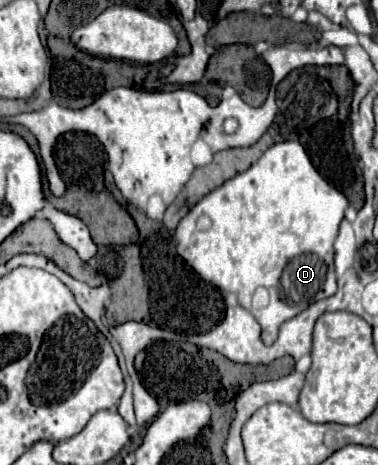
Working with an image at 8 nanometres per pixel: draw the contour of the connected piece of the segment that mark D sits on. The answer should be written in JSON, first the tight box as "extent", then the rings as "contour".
{"extent":[174,140,346,346],"contour":[[[286,140],[270,146],[246,172],[236,174],[220,188],[206,194],[180,220],[174,234],[176,250],[202,280],[238,296],[240,306],[258,320],[262,342],[270,346],[278,336],[280,324],[306,310],[312,302],[324,300],[336,292],[334,240],[346,208],[346,196],[318,174],[302,144]]]}

